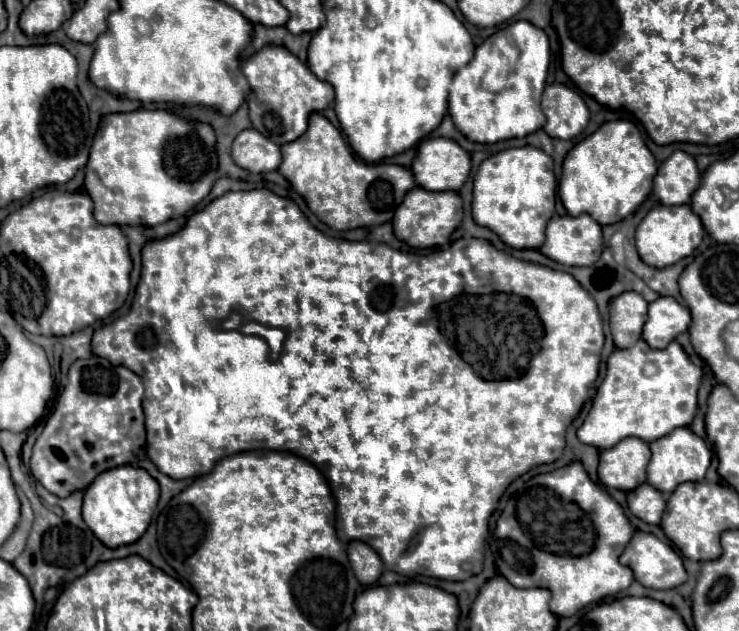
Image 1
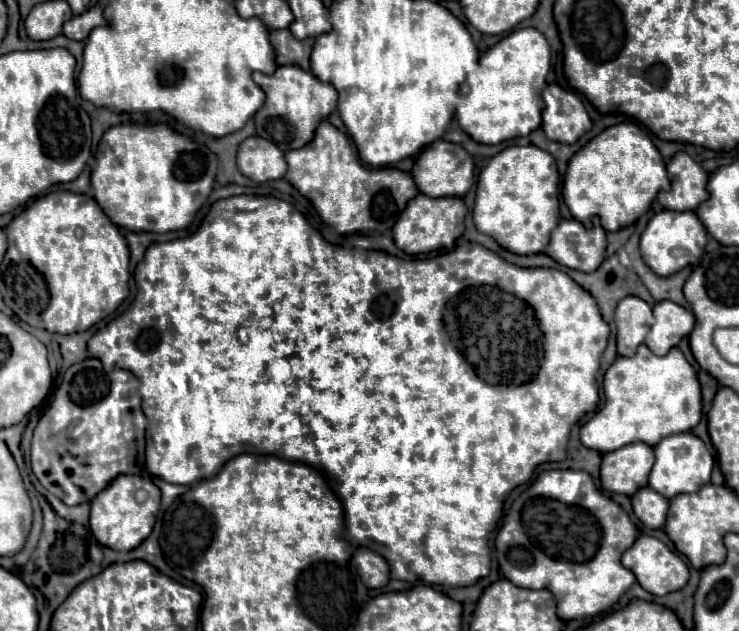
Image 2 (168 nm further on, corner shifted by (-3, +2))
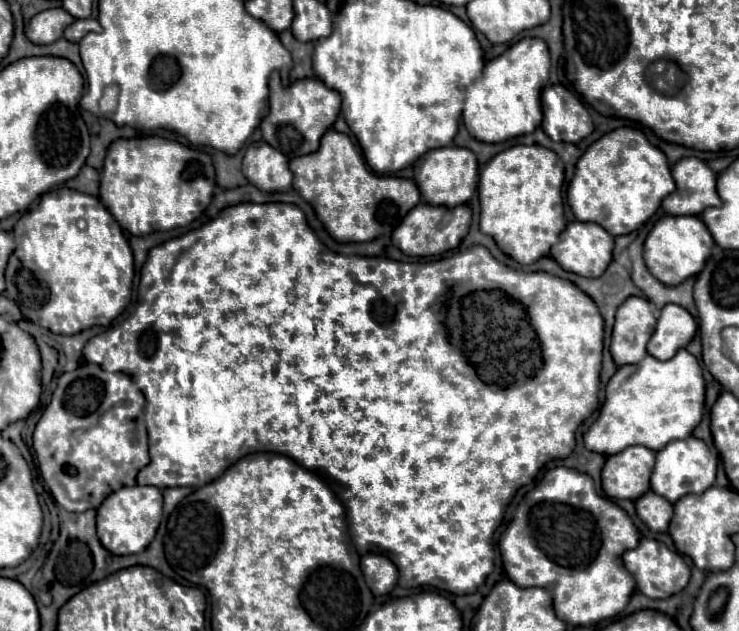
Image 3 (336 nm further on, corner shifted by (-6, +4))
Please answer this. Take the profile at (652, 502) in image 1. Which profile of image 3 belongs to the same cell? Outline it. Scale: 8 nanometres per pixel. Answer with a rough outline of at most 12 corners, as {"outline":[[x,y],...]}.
{"outline":[[648,491],[636,513],[654,533],[666,533],[674,507]]}

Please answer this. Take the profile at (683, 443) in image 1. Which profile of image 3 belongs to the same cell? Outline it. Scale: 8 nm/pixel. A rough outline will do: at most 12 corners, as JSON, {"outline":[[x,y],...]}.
{"outline":[[702,439],[656,453],[650,487],[676,503],[716,481],[718,459]]}

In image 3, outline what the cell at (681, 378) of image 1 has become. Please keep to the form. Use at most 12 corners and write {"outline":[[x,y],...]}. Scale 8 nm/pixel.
{"outline":[[698,359],[618,367],[584,445],[614,455],[692,435]]}

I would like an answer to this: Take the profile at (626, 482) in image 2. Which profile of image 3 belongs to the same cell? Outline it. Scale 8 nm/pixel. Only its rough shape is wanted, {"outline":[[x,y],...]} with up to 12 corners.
{"outline":[[642,445],[610,455],[602,489],[636,501],[650,489],[654,451]]}

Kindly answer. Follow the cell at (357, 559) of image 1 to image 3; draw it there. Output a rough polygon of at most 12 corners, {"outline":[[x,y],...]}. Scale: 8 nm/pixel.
{"outline":[[364,555],[362,571],[374,595],[386,595],[398,579],[384,555]]}

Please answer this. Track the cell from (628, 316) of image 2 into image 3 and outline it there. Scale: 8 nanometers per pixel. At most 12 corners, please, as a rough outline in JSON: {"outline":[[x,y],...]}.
{"outline":[[644,297],[616,311],[610,353],[618,367],[636,365],[656,329]]}

